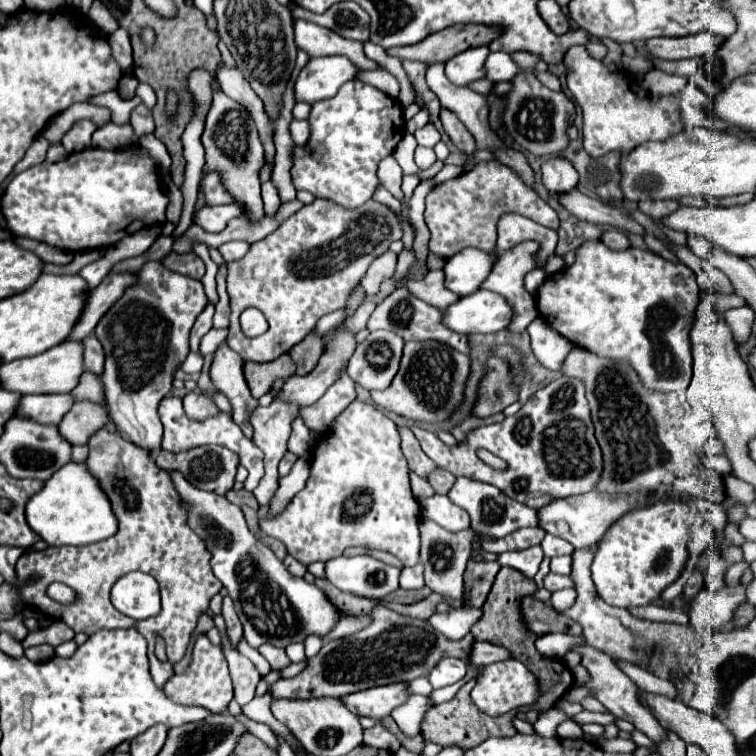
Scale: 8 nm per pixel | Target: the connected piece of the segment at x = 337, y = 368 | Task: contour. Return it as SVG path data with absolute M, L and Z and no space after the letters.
M337 331L337 333L333 333L331 337L325 339L325 353L321 355L321 359L319 359L317 367L313 369L313 373L309 373L307 377L291 377L283 385L281 395L269 407L257 407L253 411L253 417L251 417L251 425L255 429L253 443L265 453L265 475L263 475L263 479L259 481L259 485L253 491L261 507L269 505L271 497L277 491L277 465L283 459L283 455L287 453L289 417L293 417L293 413L299 413L299 407L305 407L305 405L315 403L329 389L329 385L333 385L339 379L341 371L349 363L349 357L353 355L355 347L357 347L357 341L355 341L355 335L353 333L349 333L349 331Z

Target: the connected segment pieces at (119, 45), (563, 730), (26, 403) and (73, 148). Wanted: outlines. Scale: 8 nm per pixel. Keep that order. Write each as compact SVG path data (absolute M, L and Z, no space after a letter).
M117 29L113 35L109 35L109 43L113 47L113 57L121 65L123 73L131 73L133 69L133 51L131 51L131 39L125 29Z
M563 721L557 727L557 735L563 739L577 739L577 737L583 737L583 731L575 721Z
M25 395L19 403L19 413L17 415L29 415L37 421L43 423L53 423L59 425L65 413L73 407L75 399L73 395Z
M82 119L63 136L61 144L68 154L82 151L83 149L90 147L91 136L97 128L98 126L92 121Z

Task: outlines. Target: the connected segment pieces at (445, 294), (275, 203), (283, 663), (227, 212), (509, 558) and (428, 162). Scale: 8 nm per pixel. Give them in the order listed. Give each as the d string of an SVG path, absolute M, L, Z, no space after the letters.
M431 271L429 277L425 277L423 281L407 283L407 289L413 289L413 293L417 293L417 297L421 297L425 303L429 303L437 309L445 309L459 301L459 295L445 287L443 271Z
M267 181L265 185L261 185L261 195L263 195L263 203L265 203L265 213L273 215L275 209L281 205L277 187L275 187L271 181Z
M261 645L261 647L259 647L259 653L271 663L271 669L273 669L273 671L281 671L281 669L285 669L287 665L291 665L285 649L281 649L281 647Z
M215 205L215 207L203 207L197 215L195 221L199 227L203 227L207 233L219 233L227 227L227 223L233 217L241 215L241 207L239 205Z
M531 547L531 549L523 549L523 551L511 551L511 553L501 553L499 555L499 563L517 569L519 573L523 573L525 577L533 579L535 573L539 571L539 563L543 559L543 551L541 547Z
M417 147L415 149L415 163L421 169L429 169L435 163L435 151L425 149L425 147Z

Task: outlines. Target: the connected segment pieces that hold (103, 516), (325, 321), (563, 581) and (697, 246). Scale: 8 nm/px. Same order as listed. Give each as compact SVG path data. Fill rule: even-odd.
M69 463L45 481L45 487L29 499L25 515L27 513L29 527L47 541L47 545L89 545L117 533L117 517L111 501L85 463Z
M341 309L341 311L333 311L333 313L329 313L329 315L325 315L325 317L321 317L319 321L317 321L317 325L315 325L315 333L319 335L319 337L323 337L329 329L333 329L339 321L343 321L345 319L345 311Z
M549 573L545 577L545 589L547 591L557 591L557 589L567 589L567 587L573 587L573 579L571 577L565 577L565 575L557 575L557 573Z
M687 235L687 245L689 245L689 249L691 249L697 257L703 257L703 259L709 257L711 245L709 245L709 241L707 241L705 237L699 237L699 235Z

